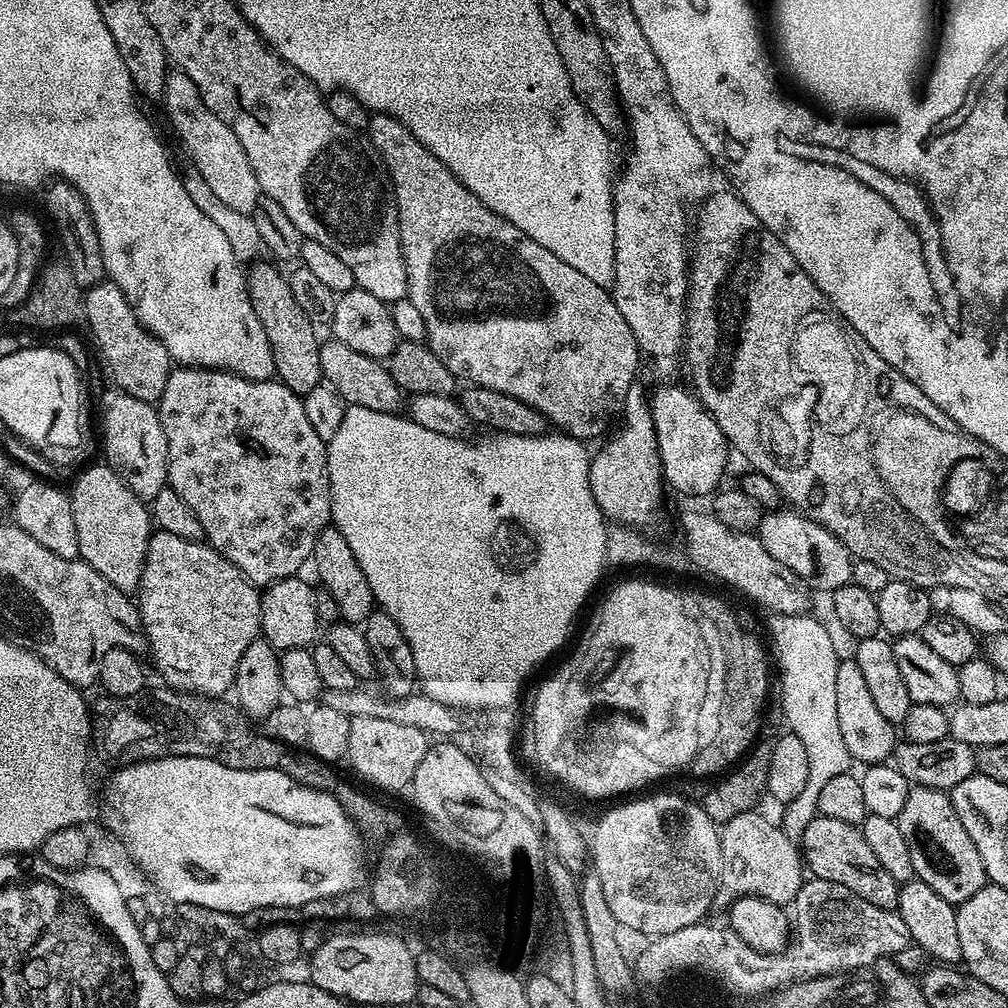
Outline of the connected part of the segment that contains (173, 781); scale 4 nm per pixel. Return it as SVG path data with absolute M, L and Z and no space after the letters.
M177 756L169 760L139 764L128 768L128 772L119 772L116 784L108 792L106 806L102 806L108 816L108 824L116 828L116 832L123 837L126 850L134 854L134 858L147 872L155 877L160 885L162 894L173 905L193 904L206 906L210 910L218 910L226 914L234 914L243 918L247 912L259 908L300 908L304 903L314 899L330 899L355 893L360 883L366 880L364 876L364 843L365 837L332 792L322 792L318 788L307 788L299 784L282 768L267 768L266 770L234 770L230 766L210 758L185 758L179 760Z

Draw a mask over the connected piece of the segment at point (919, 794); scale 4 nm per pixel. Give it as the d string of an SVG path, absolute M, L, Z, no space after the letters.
M909 787L908 797L895 821L898 830L902 830L902 838L906 838L910 859L914 861L915 879L926 882L926 886L930 886L934 894L942 894L946 902L958 906L989 883L982 857L962 826L945 789Z

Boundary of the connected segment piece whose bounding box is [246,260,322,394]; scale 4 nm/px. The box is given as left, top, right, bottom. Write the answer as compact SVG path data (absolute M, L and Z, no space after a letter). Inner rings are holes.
M260 260L252 269L247 269L248 297L254 314L258 314L258 322L262 322L262 330L266 330L266 338L270 342L275 379L290 390L305 394L322 383L322 340L321 337L316 337L317 329L310 322L310 318L306 318L302 306L298 306L294 294L290 291L287 275L283 271L280 273L275 268L275 263L272 264Z

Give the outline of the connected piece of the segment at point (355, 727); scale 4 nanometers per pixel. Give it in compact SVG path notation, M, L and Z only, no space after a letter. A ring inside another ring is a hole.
M353 716L347 763L352 763L353 770L376 788L385 788L388 792L400 792L404 788L405 791L412 783L414 770L418 770L418 762L428 753L430 739L427 734L425 729L404 726L389 719Z

